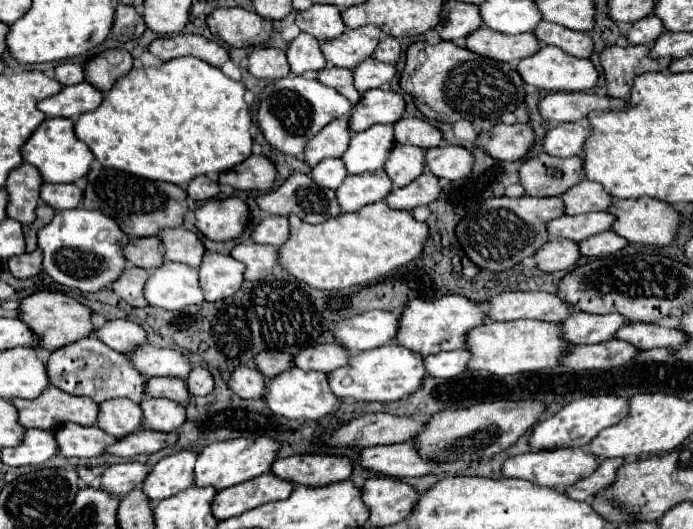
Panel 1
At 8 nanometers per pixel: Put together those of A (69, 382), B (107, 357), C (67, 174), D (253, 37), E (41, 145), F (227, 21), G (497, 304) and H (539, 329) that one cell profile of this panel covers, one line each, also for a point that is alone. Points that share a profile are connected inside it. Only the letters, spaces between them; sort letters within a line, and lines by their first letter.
A B
C E
D F
G
H

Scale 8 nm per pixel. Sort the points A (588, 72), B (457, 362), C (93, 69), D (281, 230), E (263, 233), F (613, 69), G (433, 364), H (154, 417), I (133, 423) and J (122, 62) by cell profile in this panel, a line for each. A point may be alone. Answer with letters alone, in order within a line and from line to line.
A
B G
C J
D E
F
H
I

